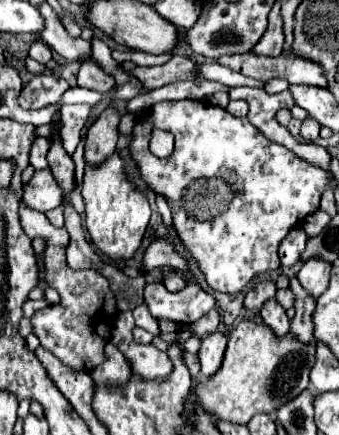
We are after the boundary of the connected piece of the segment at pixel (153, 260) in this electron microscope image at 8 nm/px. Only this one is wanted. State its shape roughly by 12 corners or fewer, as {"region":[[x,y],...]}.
{"region":[[165,239],[153,241],[144,269],[168,264],[187,273],[183,257]]}

